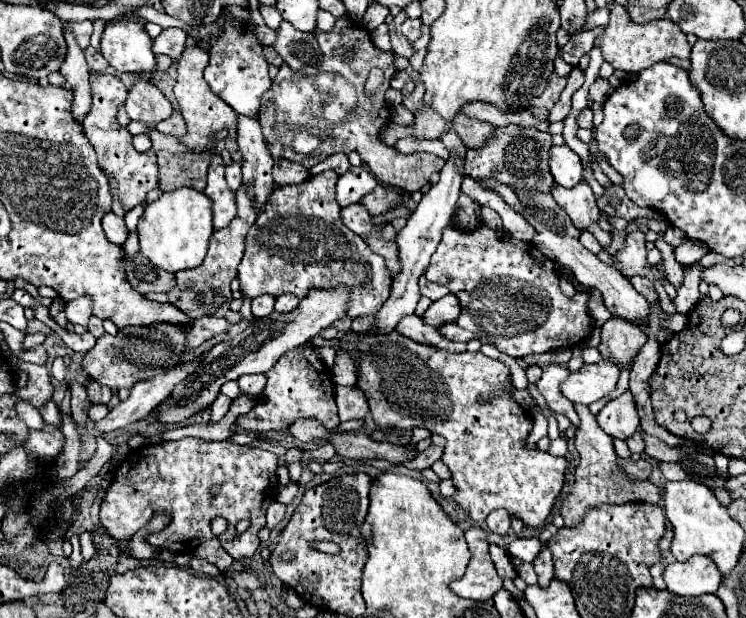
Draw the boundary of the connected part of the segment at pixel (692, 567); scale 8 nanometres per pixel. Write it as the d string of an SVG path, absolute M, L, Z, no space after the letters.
M694 555L686 563L670 563L664 569L664 581L670 593L676 595L704 595L716 593L722 575L710 557Z

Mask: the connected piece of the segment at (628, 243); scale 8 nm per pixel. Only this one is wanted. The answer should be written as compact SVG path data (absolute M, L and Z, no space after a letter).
M642 231L628 233L626 241L624 241L624 247L612 257L618 261L616 269L626 279L632 279L634 275L640 275L640 277L646 277L650 281L662 281L662 283L666 281L666 273L662 269L646 263L646 239L644 239Z

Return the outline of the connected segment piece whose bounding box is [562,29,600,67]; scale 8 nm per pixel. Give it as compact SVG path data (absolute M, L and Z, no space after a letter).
M598 29L586 31L586 33L584 33L584 31L576 31L576 33L570 37L570 41L562 47L562 59L564 59L568 65L576 67L578 61L580 61L580 57L590 53L590 49L592 49L592 37L596 37L598 33L600 33Z

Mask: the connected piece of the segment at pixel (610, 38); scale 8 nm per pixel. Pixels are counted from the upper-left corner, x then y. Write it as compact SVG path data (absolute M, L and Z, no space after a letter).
M610 3L610 21L602 35L594 39L594 45L602 49L604 61L608 61L614 69L626 71L626 73L638 73L658 61L666 61L670 57L688 59L690 57L690 45L686 41L686 35L678 29L676 23L670 19L656 19L648 23L632 23L628 19L628 13L622 5Z

